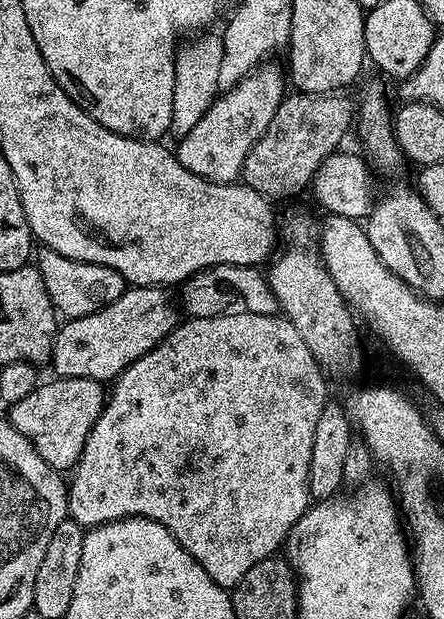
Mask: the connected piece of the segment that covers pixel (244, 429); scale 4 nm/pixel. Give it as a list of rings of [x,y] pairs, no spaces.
[[[223,314],[213,318],[188,318],[181,321],[146,356],[134,360],[115,379],[107,395],[104,410],[98,416],[94,428],[80,453],[80,459],[71,471],[68,486],[68,512],[71,521],[91,528],[123,518],[149,518],[165,526],[178,540],[178,544],[214,580],[214,584],[231,588],[254,568],[263,558],[271,558],[283,547],[290,528],[308,511],[308,473],[310,472],[310,451],[314,449],[314,427],[322,413],[324,403],[329,401],[328,386],[324,383],[326,374],[306,348],[305,341],[298,336],[294,324],[284,316],[276,314]]]

